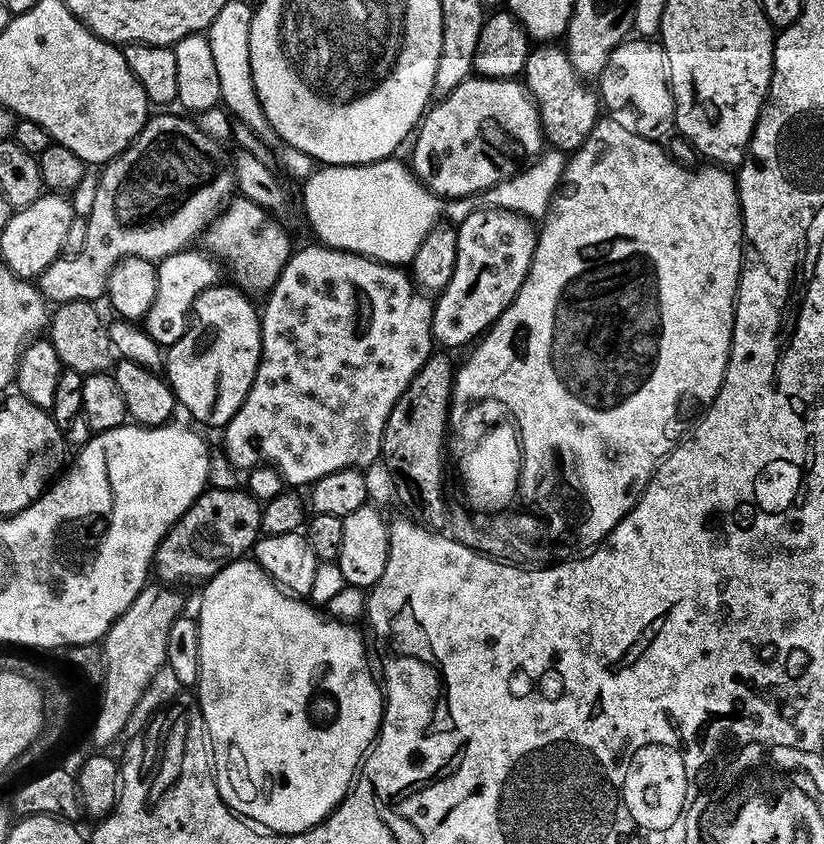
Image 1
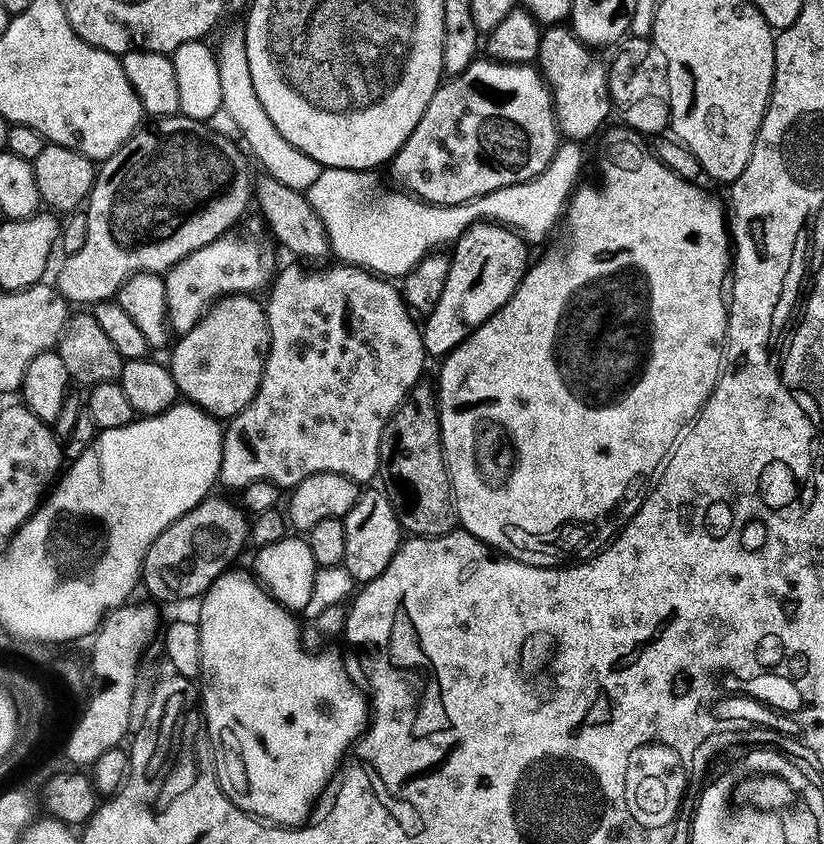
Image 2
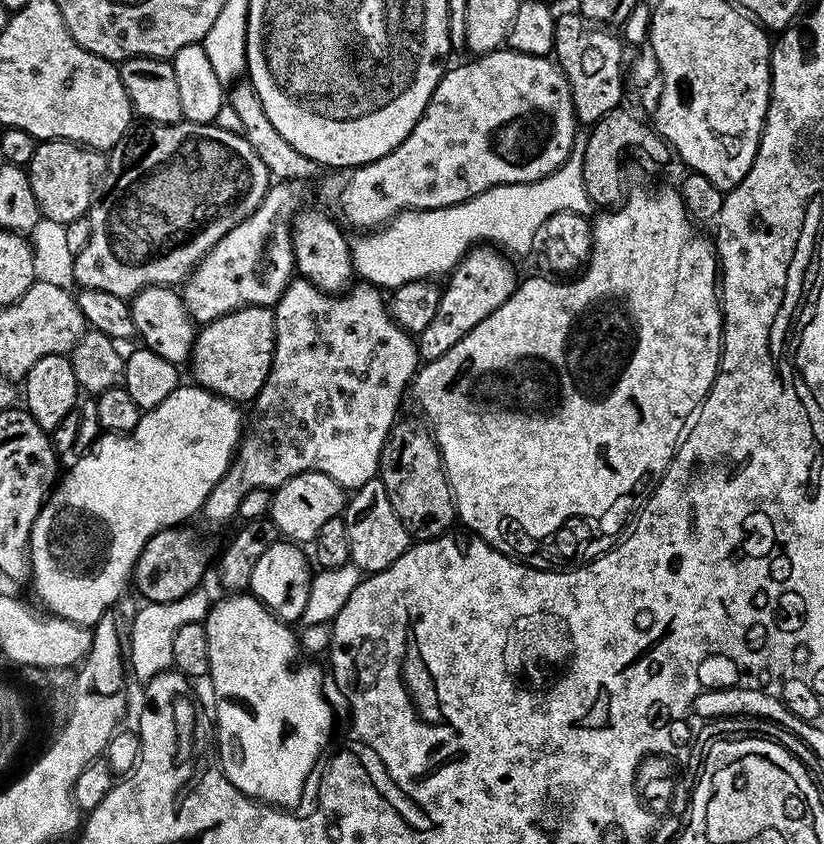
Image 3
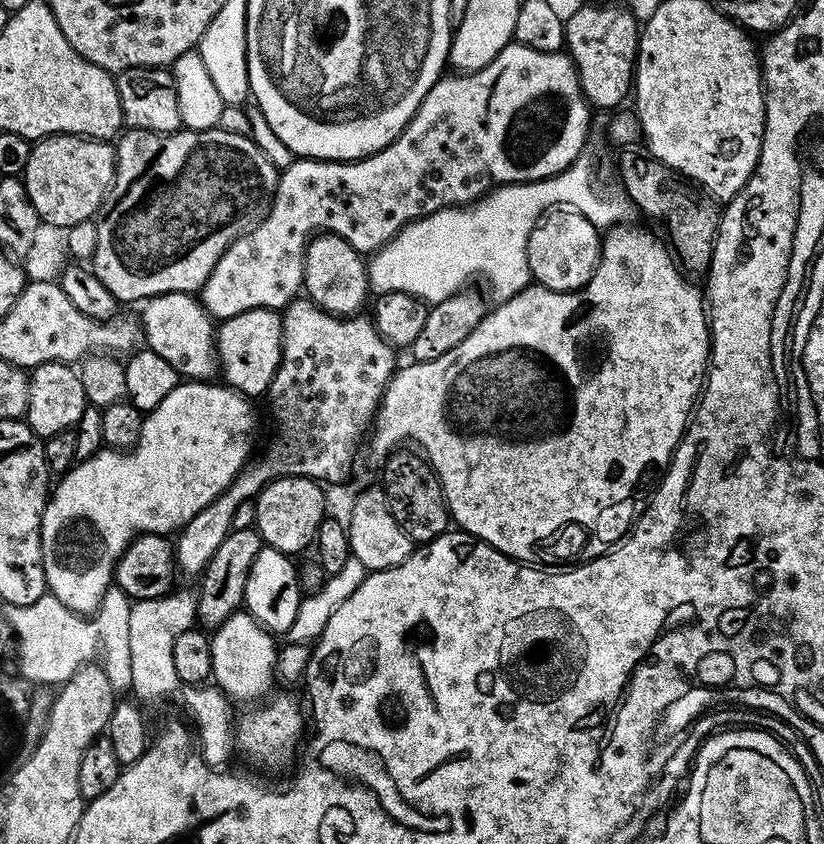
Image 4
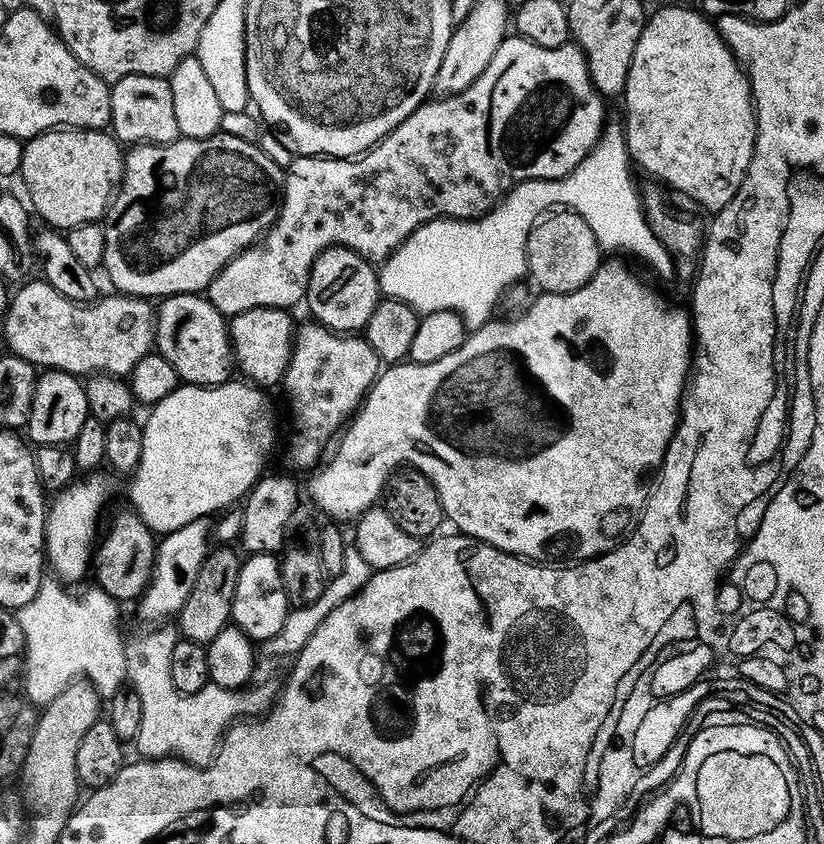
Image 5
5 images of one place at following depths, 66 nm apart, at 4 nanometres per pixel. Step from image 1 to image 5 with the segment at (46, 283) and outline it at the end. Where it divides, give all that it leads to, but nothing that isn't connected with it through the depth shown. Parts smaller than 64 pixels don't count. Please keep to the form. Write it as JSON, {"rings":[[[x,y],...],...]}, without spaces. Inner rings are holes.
{"rings":[[[221,131],[214,136],[206,138],[190,138],[189,136],[170,142],[169,144],[138,144],[127,149],[124,157],[124,178],[108,211],[102,221],[106,234],[106,250],[102,272],[108,275],[108,280],[113,284],[117,293],[126,296],[139,296],[141,298],[163,298],[176,296],[180,292],[203,293],[208,284],[216,277],[225,266],[235,258],[238,253],[255,244],[273,224],[276,223],[280,213],[280,204],[284,200],[285,169],[274,163],[260,148],[259,143],[243,141]]]}

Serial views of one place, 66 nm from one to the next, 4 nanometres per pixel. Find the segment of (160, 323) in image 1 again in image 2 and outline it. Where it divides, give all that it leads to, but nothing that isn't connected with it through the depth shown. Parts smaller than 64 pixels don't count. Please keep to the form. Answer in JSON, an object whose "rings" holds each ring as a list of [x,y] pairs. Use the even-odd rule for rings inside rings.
{"rings":[[[255,219],[249,224],[241,223],[238,230],[225,232],[220,239],[202,246],[202,250],[186,254],[186,258],[163,273],[168,327],[173,333],[189,332],[218,298],[260,294],[271,285],[278,271],[278,245],[264,220]]]}

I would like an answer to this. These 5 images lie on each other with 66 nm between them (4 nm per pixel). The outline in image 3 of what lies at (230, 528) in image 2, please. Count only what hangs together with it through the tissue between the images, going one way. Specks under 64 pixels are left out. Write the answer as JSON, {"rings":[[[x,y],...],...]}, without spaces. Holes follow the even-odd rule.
{"rings":[[[177,526],[167,528],[150,542],[138,554],[138,562],[132,571],[131,587],[137,588],[145,597],[143,598],[149,604],[158,602],[174,602],[190,590],[201,587],[204,571],[208,568],[208,544],[204,540],[199,540],[194,533],[188,529],[188,526]]]}

